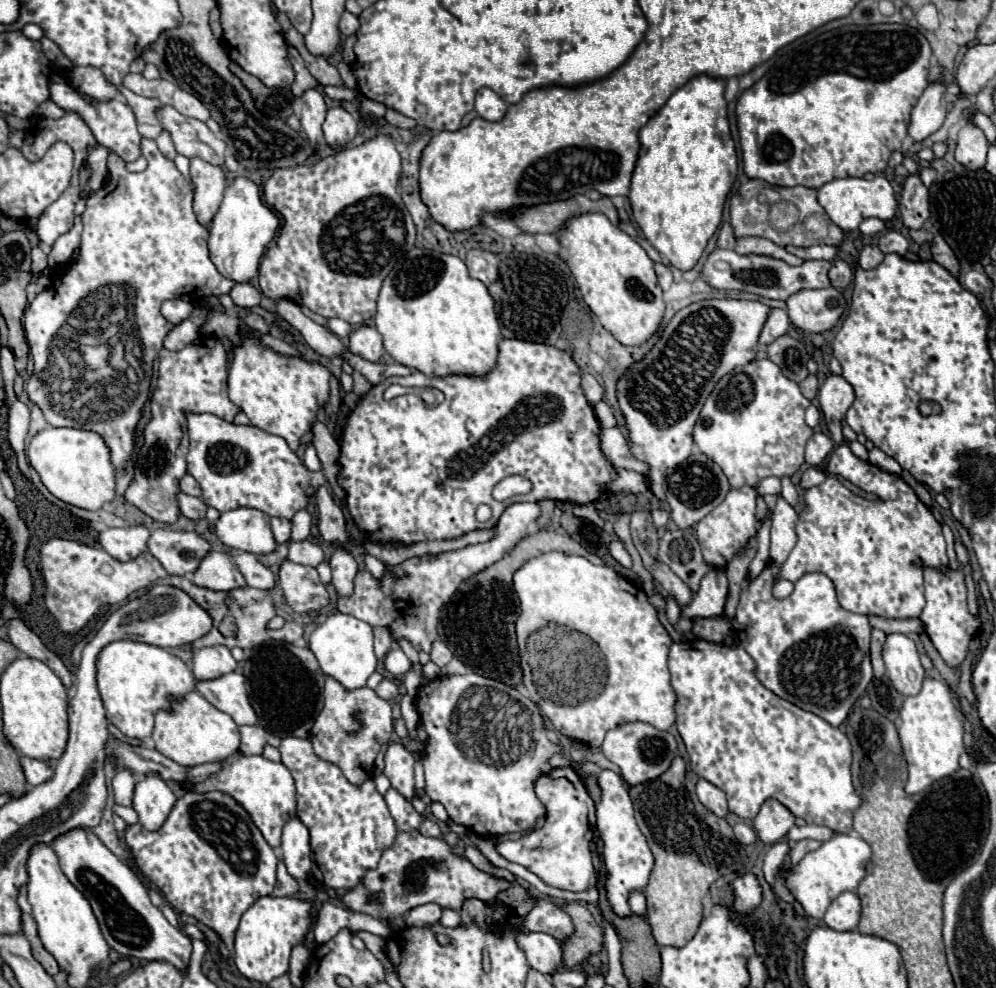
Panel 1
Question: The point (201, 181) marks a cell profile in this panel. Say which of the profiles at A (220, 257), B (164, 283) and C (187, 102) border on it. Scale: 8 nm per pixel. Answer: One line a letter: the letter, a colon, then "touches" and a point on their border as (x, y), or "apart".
A: touches (220, 204)
B: touches (195, 213)
C: apart

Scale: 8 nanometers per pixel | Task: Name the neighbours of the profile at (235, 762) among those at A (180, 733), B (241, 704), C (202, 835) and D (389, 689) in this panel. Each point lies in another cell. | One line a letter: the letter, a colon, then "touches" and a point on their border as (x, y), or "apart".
A: touches (229, 756)
B: apart
C: touches (243, 808)
D: apart

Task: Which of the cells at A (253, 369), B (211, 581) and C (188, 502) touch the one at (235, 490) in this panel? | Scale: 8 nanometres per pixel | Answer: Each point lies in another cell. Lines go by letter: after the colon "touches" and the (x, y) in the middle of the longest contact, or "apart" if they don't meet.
A: touches (274, 434)
B: apart
C: touches (204, 502)

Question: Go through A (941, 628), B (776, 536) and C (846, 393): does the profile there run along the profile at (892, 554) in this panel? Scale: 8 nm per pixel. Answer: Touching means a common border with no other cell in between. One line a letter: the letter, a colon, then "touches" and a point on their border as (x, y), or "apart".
A: touches (924, 586)
B: touches (796, 538)
C: apart

